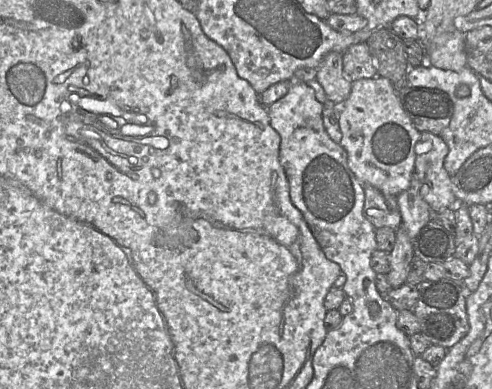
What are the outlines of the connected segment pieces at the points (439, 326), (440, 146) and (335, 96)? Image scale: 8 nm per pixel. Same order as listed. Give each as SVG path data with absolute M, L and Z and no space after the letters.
M441 278L438 281L423 281L418 286L418 298L413 313L419 321L420 332L431 344L451 348L469 332L466 299L471 294L463 280Z
M421 133L415 146L414 174L421 182L421 196L434 214L455 207L459 201L451 187L451 176L444 168L448 146L440 135Z
M331 51L322 59L317 68L316 80L321 84L329 100L341 106L348 98L352 81L343 71L343 52Z

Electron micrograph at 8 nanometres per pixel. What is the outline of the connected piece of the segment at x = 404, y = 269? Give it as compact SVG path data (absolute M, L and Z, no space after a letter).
M400 226L396 229L396 238L393 249L389 252L390 270L386 274L392 288L399 287L406 282L408 269L414 258L412 239L405 229Z

